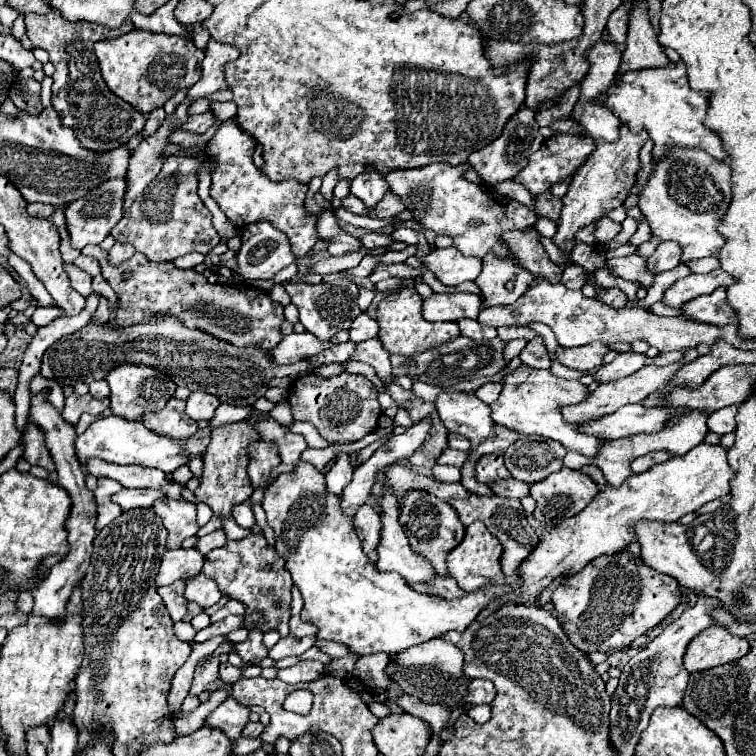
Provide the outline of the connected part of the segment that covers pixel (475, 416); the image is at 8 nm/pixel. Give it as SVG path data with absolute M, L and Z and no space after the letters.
M445 392L435 402L437 414L449 432L459 432L471 442L475 450L481 442L493 436L491 406L481 402L477 396L463 392Z

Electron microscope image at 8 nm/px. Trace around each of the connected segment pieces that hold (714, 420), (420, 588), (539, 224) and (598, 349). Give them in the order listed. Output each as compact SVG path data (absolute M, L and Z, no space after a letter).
M729 406L729 408L721 408L717 412L713 412L707 420L707 426L717 432L719 436L735 430L735 414L737 414L737 406Z
M449 576L449 578L435 578L433 582L429 584L413 584L413 588L417 592L427 592L427 594L435 594L439 598L445 598L445 600L453 600L453 598L461 598L465 596L465 592L455 584L455 580Z
M539 216L539 220L535 222L535 230L537 230L541 236L551 238L551 236L555 234L555 230L557 230L557 222L555 222L555 220L547 220L547 218L541 218L541 216Z
M601 342L577 346L577 348L559 348L557 360L563 366L569 366L569 368L575 368L581 372L589 372L603 364L603 356L607 354L607 350L609 350L607 344L601 344Z

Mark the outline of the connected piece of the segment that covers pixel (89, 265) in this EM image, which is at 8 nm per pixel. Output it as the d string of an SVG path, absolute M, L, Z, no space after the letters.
M79 256L75 262L73 262L77 268L81 268L83 272L91 274L91 276L99 276L101 274L101 264L99 260L91 258L91 256Z

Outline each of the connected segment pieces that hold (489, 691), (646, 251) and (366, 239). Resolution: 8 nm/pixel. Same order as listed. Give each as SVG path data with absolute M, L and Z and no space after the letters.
M469 680L467 686L467 704L491 704L495 698L495 688L489 680Z
M653 235L650 241L643 243L637 247L636 254L647 259L653 254L654 250L656 250L657 246L661 242L661 239Z
M377 232L366 233L359 240L361 240L361 244L365 249L388 246L394 242L389 235Z

